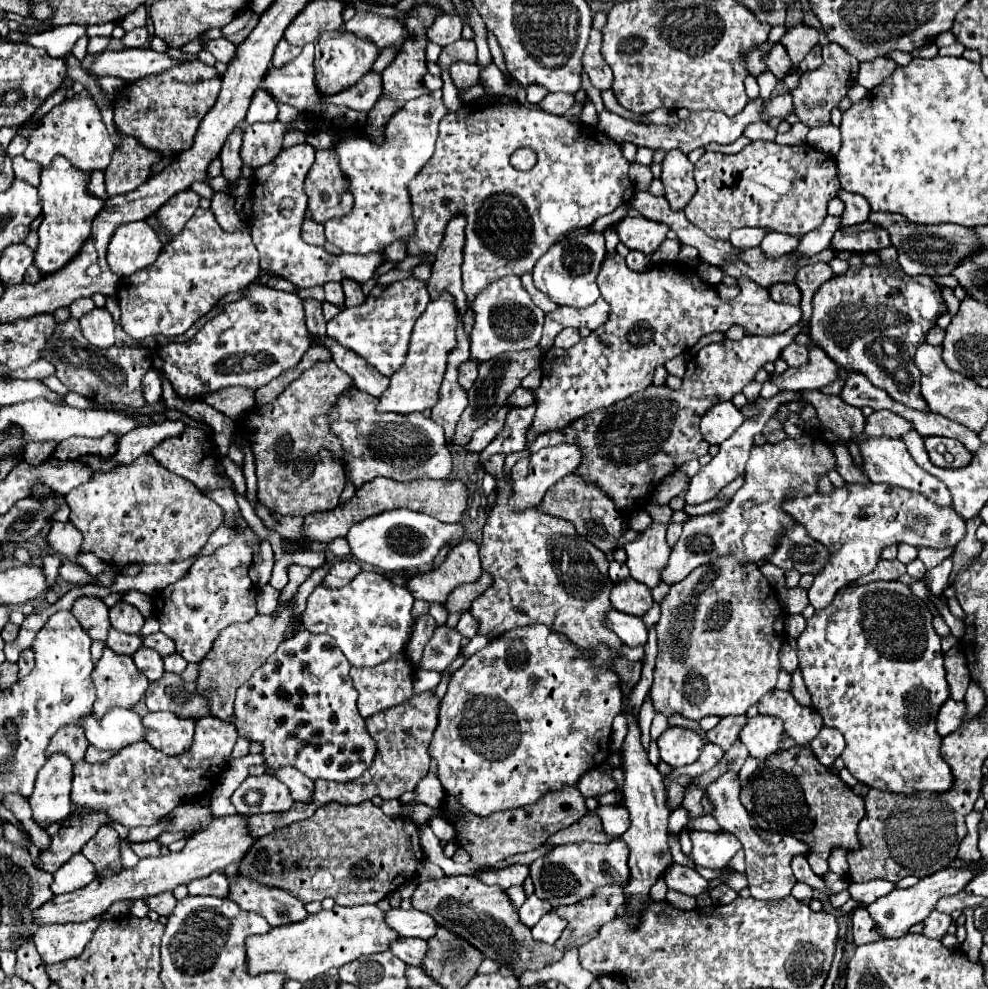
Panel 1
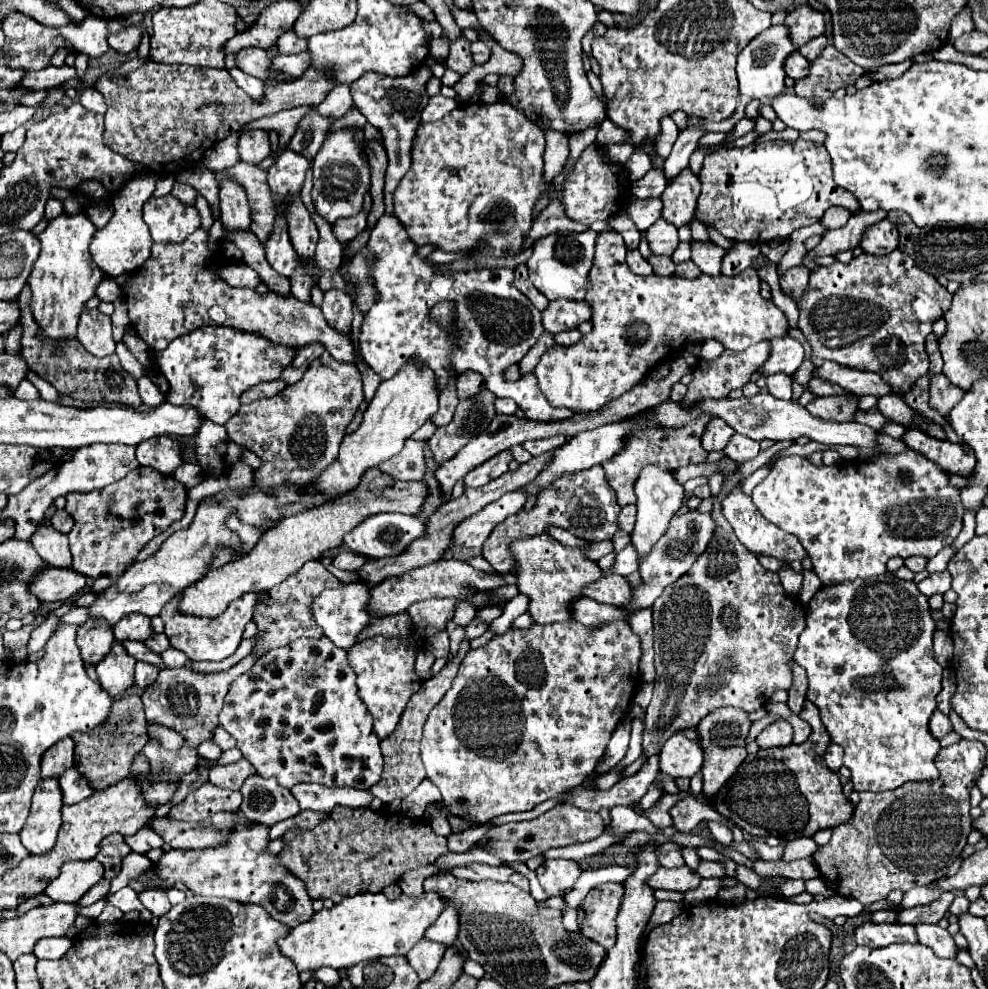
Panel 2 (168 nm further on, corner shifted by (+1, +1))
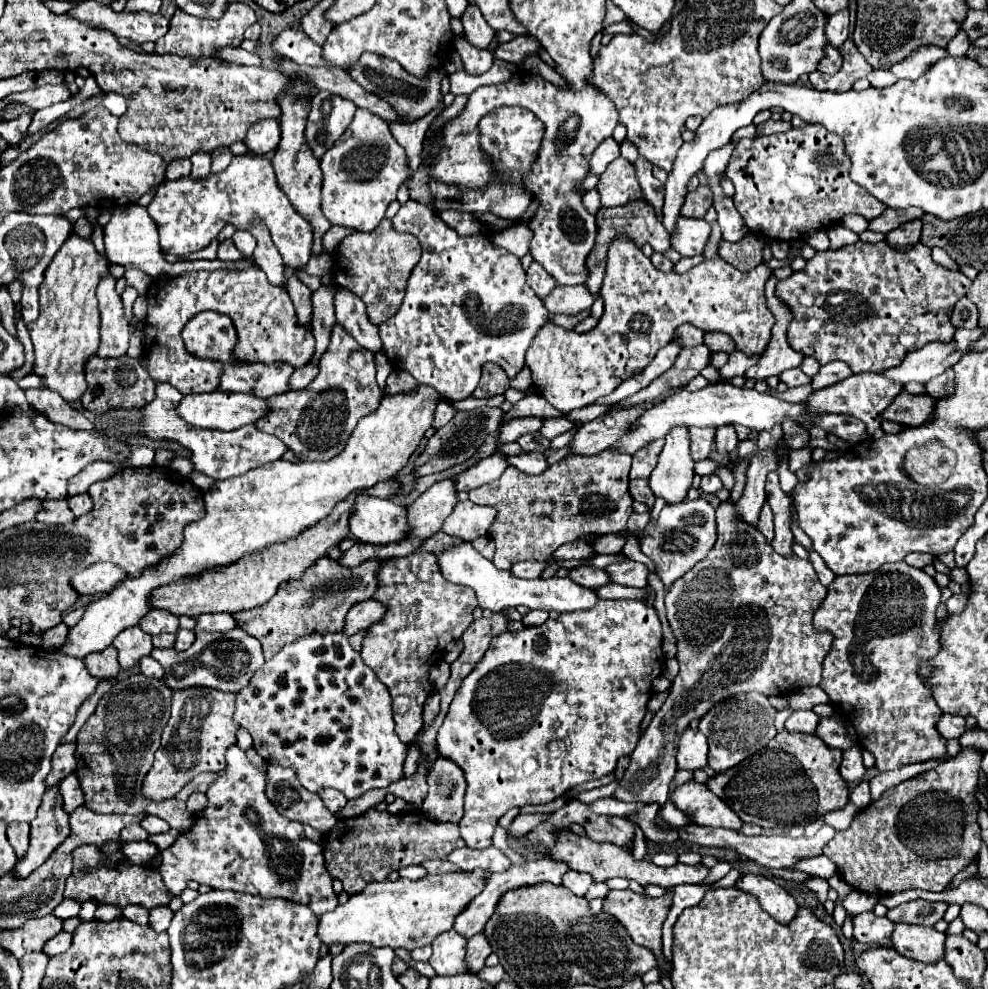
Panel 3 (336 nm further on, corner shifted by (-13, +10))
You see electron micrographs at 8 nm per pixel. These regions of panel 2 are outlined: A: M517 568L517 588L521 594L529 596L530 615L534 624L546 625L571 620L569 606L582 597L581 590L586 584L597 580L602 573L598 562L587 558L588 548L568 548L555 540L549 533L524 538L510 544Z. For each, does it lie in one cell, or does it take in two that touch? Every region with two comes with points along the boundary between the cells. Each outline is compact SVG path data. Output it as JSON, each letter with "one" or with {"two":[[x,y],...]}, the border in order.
{"A":"one"}

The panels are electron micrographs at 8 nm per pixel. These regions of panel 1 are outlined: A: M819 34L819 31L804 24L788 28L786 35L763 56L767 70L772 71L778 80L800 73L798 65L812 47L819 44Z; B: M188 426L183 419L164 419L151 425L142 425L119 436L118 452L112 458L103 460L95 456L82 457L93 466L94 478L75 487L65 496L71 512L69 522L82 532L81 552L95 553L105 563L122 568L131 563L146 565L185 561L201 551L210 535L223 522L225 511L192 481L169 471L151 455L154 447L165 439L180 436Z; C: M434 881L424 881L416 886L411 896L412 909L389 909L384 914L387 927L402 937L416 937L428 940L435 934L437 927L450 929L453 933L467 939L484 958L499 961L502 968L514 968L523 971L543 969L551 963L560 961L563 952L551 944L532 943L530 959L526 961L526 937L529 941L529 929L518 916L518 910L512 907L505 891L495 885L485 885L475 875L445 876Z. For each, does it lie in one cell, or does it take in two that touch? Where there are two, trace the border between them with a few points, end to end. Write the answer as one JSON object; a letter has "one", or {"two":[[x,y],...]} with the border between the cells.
{"A":{"two":[[778,42],[785,48],[789,58],[790,67],[787,74]]},"B":{"two":[[150,453],[143,452],[132,462],[117,462],[107,470],[100,470],[95,474]]},"C":{"two":[[412,908],[428,914],[439,925]]}}

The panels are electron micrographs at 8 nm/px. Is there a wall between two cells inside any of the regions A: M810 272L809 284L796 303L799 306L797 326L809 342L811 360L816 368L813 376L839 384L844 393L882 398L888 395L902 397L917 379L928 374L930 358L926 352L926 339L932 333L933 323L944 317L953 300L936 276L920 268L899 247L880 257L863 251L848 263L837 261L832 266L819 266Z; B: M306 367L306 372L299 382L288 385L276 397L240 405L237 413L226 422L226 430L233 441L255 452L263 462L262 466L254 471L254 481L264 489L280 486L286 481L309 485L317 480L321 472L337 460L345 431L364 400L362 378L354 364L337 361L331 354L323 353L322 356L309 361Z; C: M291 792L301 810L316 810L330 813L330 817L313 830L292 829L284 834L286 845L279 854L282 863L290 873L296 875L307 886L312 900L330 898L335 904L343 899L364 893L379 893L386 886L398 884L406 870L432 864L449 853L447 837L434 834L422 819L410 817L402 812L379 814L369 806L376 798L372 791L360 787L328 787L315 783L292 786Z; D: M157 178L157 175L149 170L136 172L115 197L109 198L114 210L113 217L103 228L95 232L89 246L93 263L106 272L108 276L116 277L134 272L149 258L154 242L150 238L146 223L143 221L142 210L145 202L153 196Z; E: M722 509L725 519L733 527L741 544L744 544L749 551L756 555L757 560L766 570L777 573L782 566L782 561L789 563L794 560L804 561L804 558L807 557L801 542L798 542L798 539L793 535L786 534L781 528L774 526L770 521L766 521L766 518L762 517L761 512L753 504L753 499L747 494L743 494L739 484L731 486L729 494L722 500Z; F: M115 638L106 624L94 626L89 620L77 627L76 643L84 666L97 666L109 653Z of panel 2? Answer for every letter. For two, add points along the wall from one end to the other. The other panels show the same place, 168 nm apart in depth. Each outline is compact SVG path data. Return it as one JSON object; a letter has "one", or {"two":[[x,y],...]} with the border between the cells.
{"A":{"two":[[816,369],[826,360],[829,360],[850,368],[875,371],[889,384],[896,394]]},"B":"one","C":{"two":[[368,807],[338,805],[330,813]]},"D":"one","E":{"two":[[756,555],[758,553],[765,553],[774,555],[782,560]]},"F":"one"}

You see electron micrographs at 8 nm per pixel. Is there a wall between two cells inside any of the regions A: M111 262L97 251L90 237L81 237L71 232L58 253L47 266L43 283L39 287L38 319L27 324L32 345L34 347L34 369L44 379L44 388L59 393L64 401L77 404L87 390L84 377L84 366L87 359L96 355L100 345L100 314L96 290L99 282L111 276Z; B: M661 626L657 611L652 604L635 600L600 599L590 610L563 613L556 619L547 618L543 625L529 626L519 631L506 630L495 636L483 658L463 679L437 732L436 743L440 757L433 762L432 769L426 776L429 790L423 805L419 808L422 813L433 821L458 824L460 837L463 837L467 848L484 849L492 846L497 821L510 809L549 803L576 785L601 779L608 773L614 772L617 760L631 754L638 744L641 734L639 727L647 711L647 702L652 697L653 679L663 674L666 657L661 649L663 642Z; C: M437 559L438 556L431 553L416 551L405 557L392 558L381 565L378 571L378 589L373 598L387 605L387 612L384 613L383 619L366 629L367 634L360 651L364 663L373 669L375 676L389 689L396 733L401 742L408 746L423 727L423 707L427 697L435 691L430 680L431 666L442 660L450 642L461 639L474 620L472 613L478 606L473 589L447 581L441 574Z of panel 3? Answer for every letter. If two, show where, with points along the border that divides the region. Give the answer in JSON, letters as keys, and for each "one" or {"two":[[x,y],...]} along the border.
{"A":"one","B":{"two":[[440,757],[443,756],[452,760],[461,769],[465,782],[463,813],[458,824]]},"C":"one"}

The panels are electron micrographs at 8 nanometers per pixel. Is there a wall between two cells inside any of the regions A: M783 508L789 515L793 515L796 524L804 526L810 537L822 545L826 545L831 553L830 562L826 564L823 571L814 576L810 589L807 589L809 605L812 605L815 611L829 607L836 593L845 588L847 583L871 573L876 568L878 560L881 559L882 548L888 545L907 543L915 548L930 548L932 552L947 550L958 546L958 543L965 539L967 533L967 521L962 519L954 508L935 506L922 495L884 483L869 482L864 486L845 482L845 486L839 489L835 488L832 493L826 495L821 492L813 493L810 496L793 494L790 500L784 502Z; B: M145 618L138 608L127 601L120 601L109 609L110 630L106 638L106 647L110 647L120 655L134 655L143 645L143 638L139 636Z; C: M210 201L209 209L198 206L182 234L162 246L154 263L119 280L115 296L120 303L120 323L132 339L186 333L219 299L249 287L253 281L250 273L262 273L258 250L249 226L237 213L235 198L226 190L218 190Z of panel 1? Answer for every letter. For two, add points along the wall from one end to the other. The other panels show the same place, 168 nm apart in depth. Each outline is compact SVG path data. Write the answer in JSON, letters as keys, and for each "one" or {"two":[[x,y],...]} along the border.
{"A":"one","B":{"two":[[111,628],[116,628],[124,633],[138,635]]},"C":{"two":[[209,208],[215,220],[225,230],[235,230],[246,224]]}}

